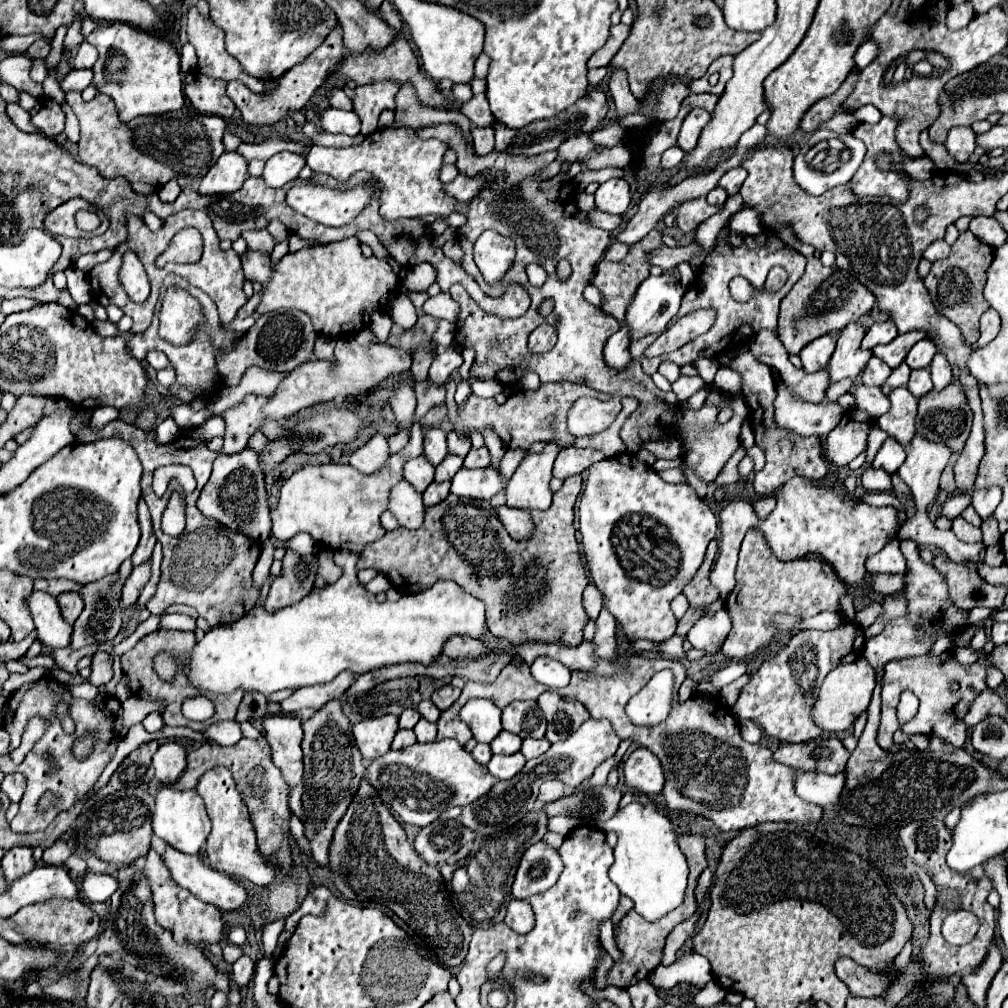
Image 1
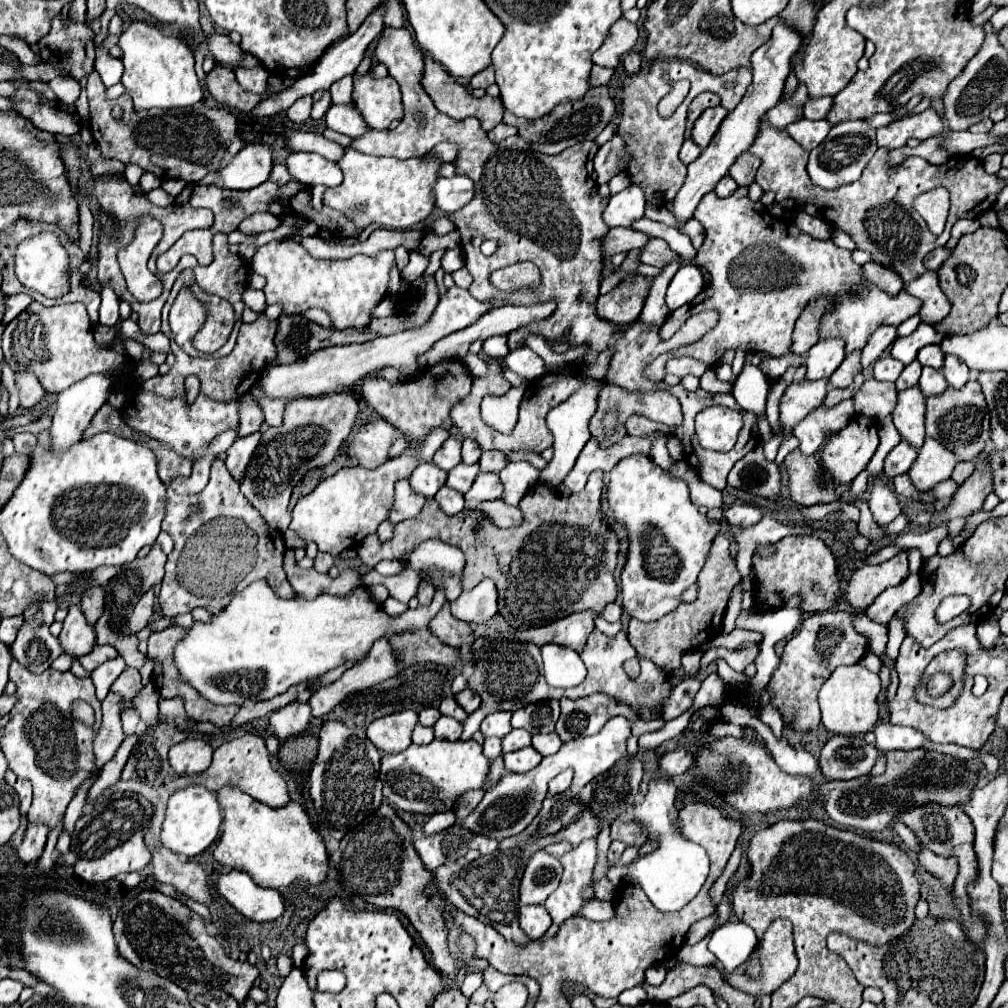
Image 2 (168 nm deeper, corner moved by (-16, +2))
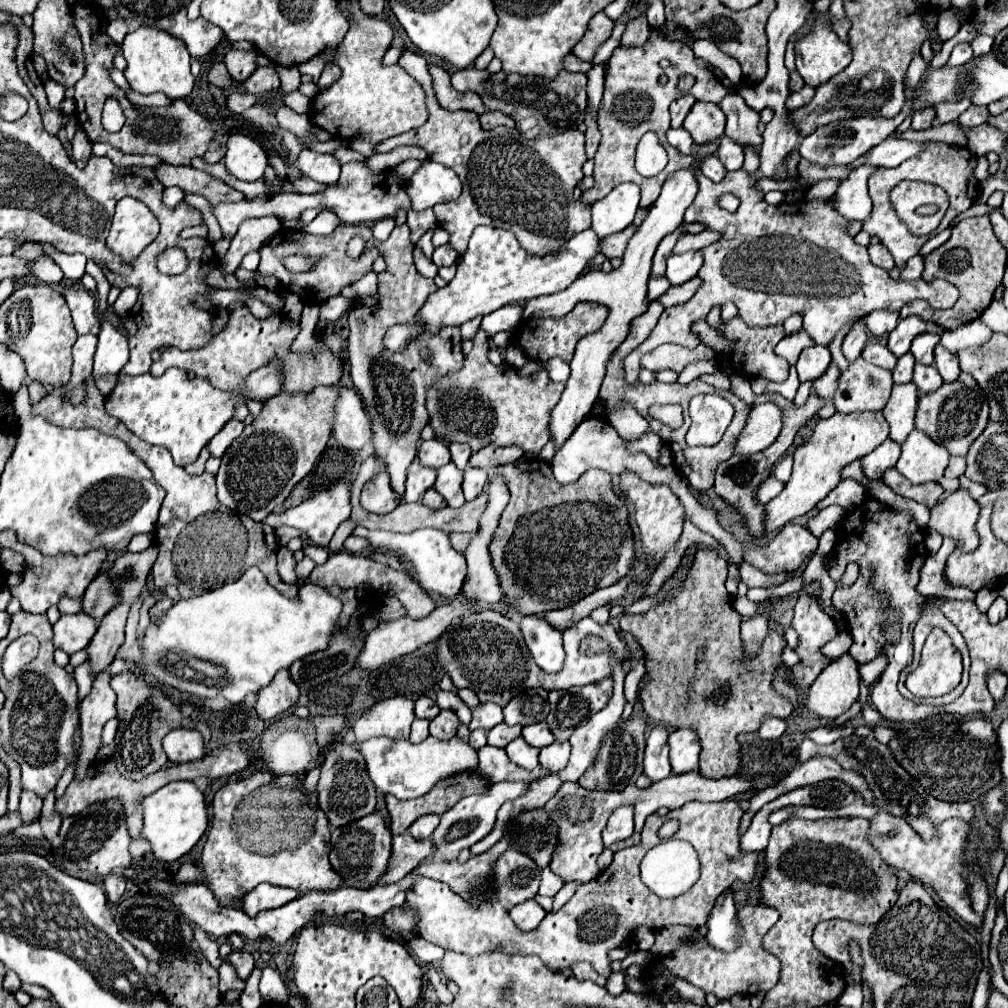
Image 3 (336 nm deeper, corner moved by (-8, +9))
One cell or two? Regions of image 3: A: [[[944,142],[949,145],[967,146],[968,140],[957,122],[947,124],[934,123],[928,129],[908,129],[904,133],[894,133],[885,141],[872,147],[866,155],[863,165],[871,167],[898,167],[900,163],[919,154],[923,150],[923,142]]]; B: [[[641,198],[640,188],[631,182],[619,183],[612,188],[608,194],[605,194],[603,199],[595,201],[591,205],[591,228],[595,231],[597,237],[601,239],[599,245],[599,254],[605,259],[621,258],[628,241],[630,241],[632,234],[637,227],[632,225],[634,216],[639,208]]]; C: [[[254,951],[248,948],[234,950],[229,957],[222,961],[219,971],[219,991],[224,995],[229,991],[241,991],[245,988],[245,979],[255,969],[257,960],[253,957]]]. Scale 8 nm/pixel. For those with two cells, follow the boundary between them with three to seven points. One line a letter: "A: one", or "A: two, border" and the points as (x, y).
A: two, border (890, 136), (906, 139), (922, 142)
B: two, border (630, 224), (617, 233), (609, 234), (601, 239)
C: two, border (228, 957), (236, 973), (244, 981)

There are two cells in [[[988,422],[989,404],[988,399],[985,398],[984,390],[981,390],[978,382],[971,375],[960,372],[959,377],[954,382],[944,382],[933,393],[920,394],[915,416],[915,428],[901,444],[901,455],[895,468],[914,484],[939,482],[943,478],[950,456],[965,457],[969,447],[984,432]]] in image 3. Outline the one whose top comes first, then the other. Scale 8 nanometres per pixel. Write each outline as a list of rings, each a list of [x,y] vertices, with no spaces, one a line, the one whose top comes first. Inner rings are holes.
[[[960,372],[959,377],[954,382],[944,382],[938,390],[933,393],[921,393],[918,399],[915,429],[922,431],[932,441],[939,443],[941,447],[947,449],[950,456],[965,457],[975,439],[979,438],[979,435],[984,432],[988,422],[988,399],[985,398],[984,390],[981,390],[978,382],[968,373]]]
[[[914,428],[901,444],[901,455],[895,468],[914,484],[939,482],[949,459],[947,449]]]

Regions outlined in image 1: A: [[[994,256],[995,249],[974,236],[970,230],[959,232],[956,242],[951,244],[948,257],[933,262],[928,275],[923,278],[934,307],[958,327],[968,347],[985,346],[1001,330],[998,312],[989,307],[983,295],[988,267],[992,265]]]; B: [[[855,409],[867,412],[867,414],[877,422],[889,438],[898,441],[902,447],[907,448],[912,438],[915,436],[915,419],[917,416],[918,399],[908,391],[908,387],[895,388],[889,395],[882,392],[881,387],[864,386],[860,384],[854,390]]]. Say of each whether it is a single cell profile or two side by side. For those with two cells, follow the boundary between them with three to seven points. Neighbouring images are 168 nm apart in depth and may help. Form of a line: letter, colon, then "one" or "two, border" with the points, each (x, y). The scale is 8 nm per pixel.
A: two, border (989, 307), (978, 321), (979, 335), (976, 341), (977, 346)
B: two, border (888, 395), (889, 409), (875, 421)

